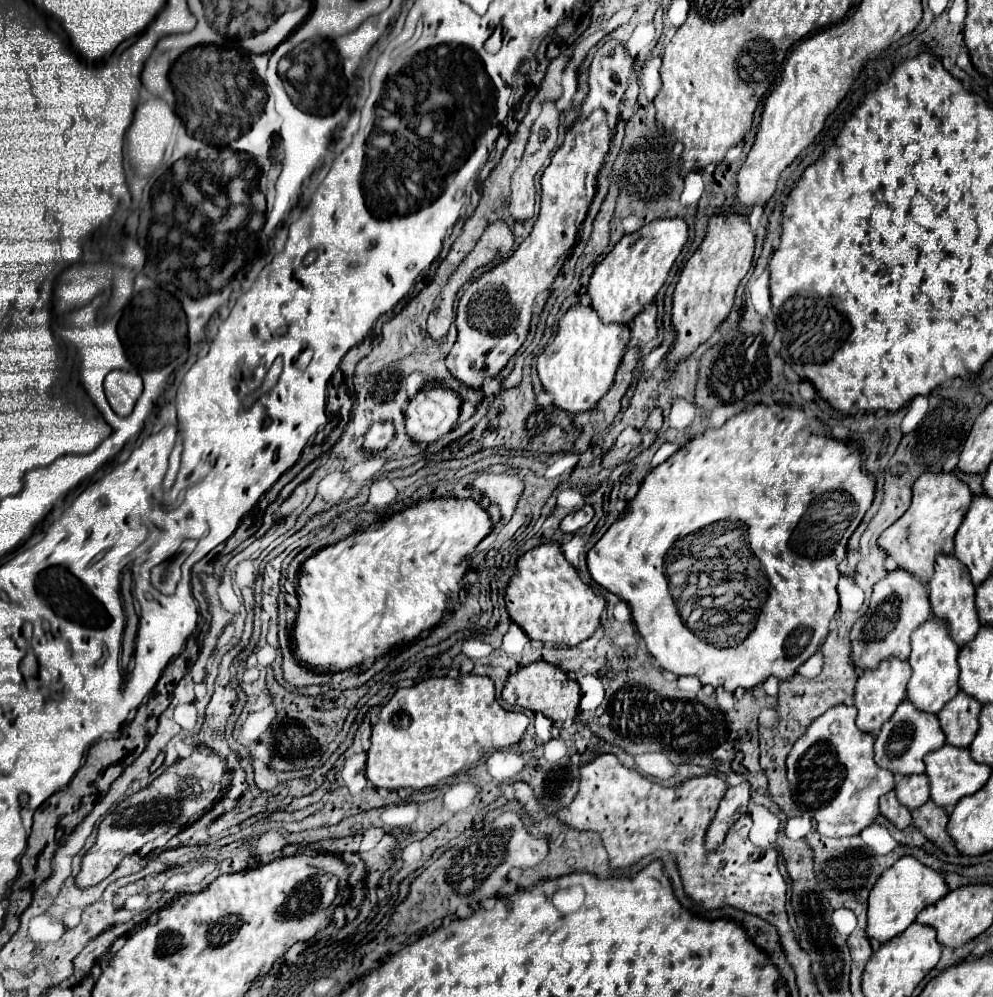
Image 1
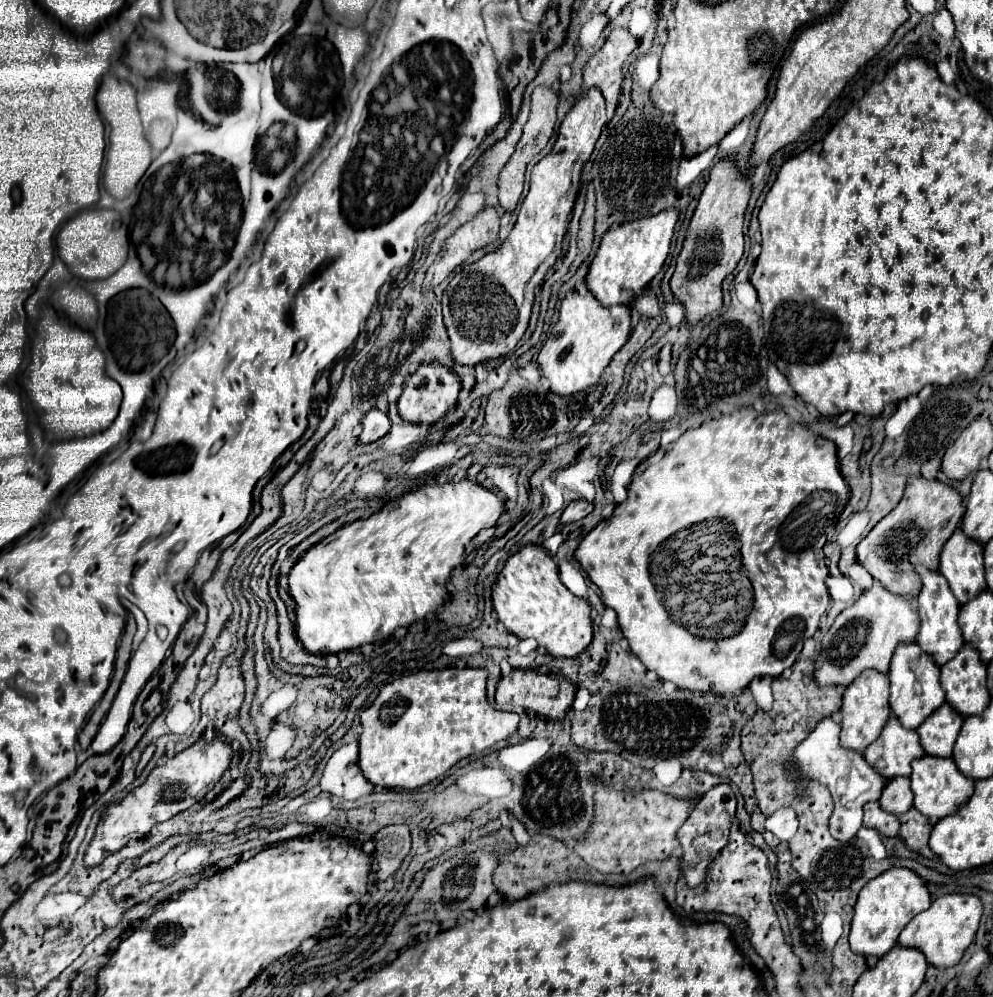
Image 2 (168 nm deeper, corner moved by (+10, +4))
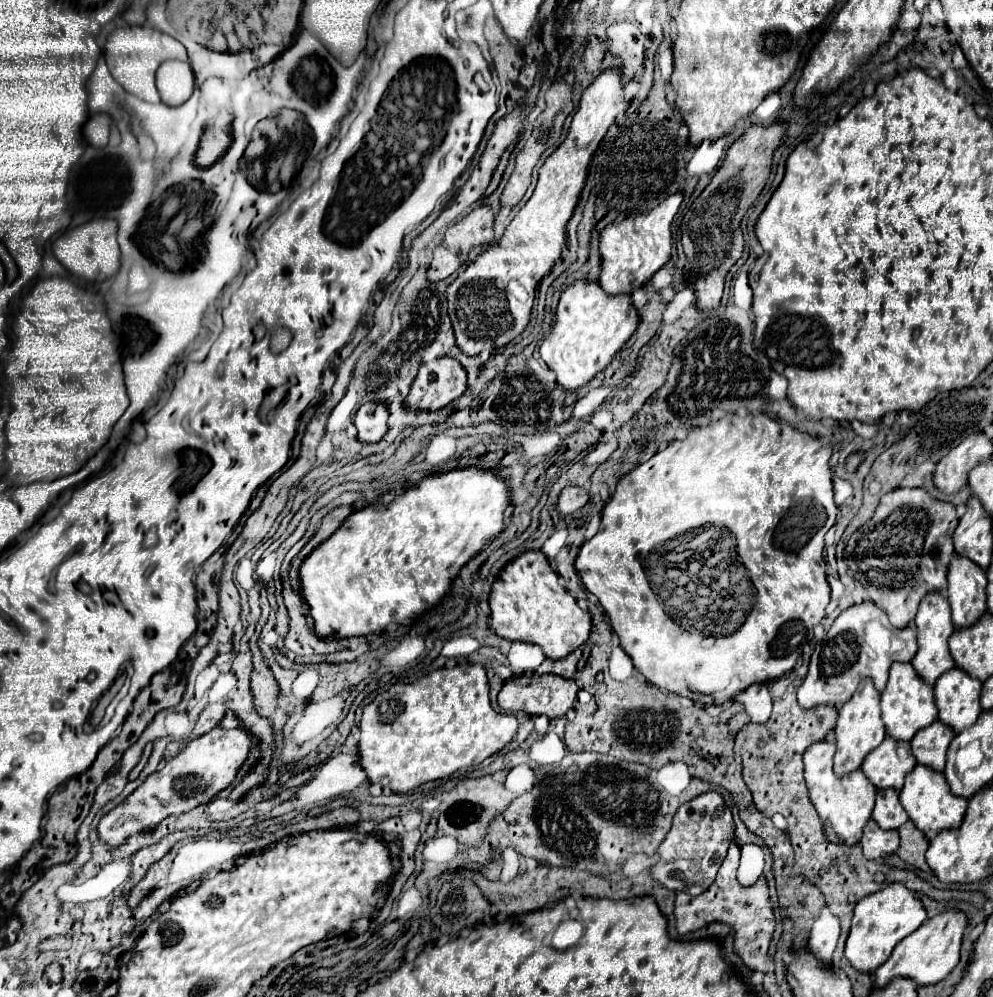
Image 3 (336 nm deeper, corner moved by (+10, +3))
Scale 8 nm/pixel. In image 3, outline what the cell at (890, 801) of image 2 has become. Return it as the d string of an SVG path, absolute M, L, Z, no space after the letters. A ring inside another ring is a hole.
M889 788L889 790L879 790L875 808L873 808L873 820L883 828L883 830L899 830L909 818L907 812L903 810L899 802L899 792Z

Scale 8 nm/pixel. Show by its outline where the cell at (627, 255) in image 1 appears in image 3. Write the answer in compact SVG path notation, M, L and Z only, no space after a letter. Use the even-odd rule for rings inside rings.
M675 192L669 200L663 200L649 214L641 214L637 218L625 218L619 224L609 224L601 230L601 288L615 294L629 294L633 288L641 288L651 276L663 268L671 258L671 220L677 214L683 202L683 192Z

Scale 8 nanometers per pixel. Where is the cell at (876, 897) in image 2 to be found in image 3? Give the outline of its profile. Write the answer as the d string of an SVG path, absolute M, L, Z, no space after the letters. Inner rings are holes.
M889 884L887 888L865 896L855 906L855 916L851 922L851 932L845 944L845 956L849 958L851 966L859 972L873 974L893 952L893 948L911 932L915 932L927 920L927 912L919 898L903 884Z

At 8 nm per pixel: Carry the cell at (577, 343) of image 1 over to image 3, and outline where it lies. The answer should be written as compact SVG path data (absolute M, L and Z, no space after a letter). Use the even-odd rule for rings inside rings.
M577 280L561 292L555 312L555 326L541 344L539 352L547 366L557 374L557 384L567 390L585 386L597 372L603 372L615 352L637 330L639 316L631 296L609 296L597 282Z

